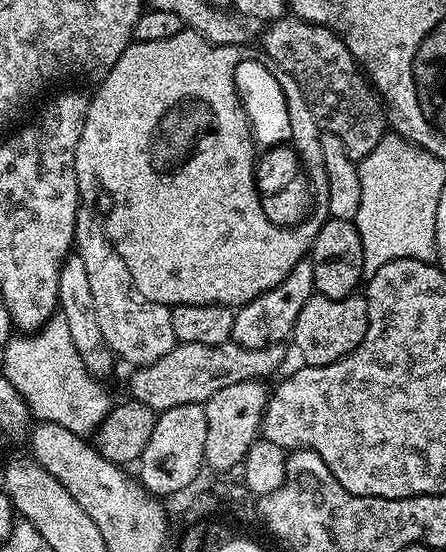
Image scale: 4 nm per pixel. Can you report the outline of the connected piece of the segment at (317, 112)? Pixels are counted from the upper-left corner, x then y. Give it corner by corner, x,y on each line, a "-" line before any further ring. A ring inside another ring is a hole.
294,17
274,19
264,31
267,31
263,35
266,58
297,81
319,130
341,137
341,145
345,145
345,153
351,159
358,161
373,153
388,130
389,115
378,91
342,39
327,27

